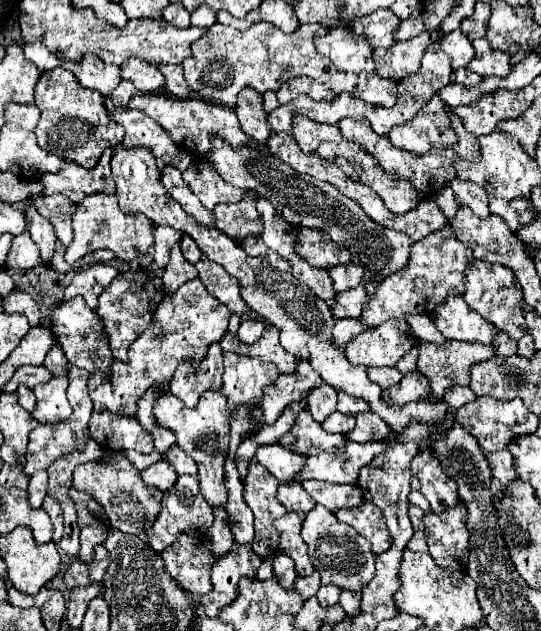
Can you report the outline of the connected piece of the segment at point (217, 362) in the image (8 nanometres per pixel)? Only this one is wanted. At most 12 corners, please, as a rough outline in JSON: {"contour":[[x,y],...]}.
{"contour":[[211,344],[199,368],[181,364],[171,394],[187,408],[209,388],[221,388],[221,346]]}

